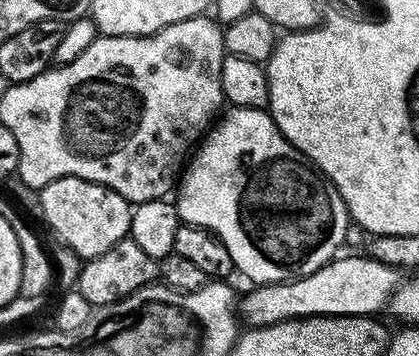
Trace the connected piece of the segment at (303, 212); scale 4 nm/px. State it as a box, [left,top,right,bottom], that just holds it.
[175,108,351,286]

